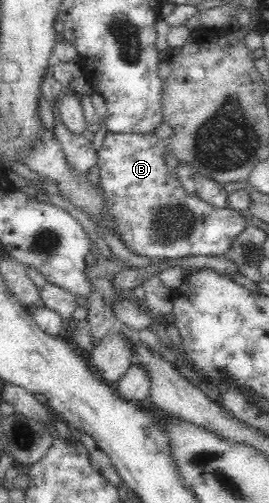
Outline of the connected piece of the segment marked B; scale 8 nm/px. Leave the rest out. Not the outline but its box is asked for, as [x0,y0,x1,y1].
[96,133,246,258]

